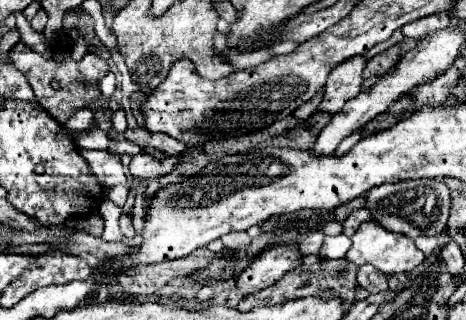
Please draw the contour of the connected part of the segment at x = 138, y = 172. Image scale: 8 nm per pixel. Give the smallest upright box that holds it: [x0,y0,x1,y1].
[130,152,180,180]

